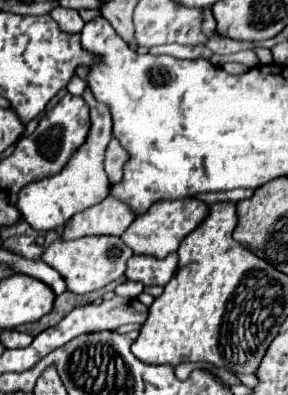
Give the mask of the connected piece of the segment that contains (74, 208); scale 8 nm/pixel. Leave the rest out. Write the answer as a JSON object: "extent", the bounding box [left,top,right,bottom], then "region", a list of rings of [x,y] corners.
{"extent":[18,89,112,230],"region":[[[85,89],[84,100],[90,104],[92,114],[92,128],[88,134],[88,140],[76,150],[76,154],[70,158],[66,168],[58,172],[56,176],[32,182],[22,188],[18,198],[18,208],[22,212],[22,218],[34,228],[34,230],[54,230],[64,226],[76,212],[82,212],[98,202],[102,202],[110,194],[110,180],[104,172],[104,150],[112,138],[112,116],[108,106],[98,102],[92,92]]]}

